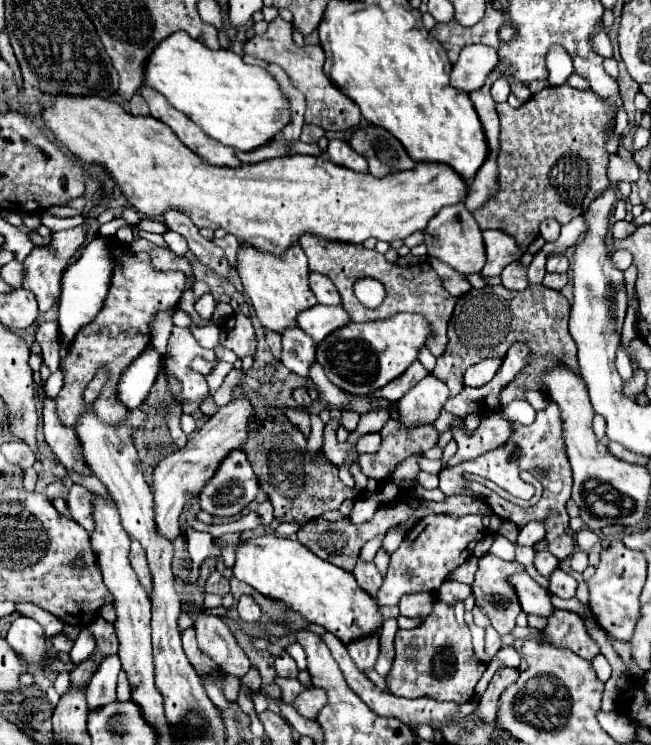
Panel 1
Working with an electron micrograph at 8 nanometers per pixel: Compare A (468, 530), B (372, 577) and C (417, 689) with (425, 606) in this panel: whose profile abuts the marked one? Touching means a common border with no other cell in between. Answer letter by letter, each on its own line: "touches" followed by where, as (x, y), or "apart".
A: touches (415, 593)
B: apart
C: touches (430, 611)

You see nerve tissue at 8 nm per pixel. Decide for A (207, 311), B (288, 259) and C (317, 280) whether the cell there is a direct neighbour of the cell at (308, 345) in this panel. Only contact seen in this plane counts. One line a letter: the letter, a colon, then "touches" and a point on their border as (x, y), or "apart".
A: apart
B: touches (288, 327)
C: apart

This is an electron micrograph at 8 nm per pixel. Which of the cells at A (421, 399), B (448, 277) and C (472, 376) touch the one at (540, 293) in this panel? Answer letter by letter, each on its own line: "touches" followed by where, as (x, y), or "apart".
A: touches (443, 381)
B: touches (464, 293)
C: touches (476, 363)

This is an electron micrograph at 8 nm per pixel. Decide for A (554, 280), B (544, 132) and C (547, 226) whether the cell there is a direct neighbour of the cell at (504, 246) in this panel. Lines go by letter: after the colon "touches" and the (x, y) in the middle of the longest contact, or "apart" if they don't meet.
A: apart
B: touches (508, 234)
C: apart

